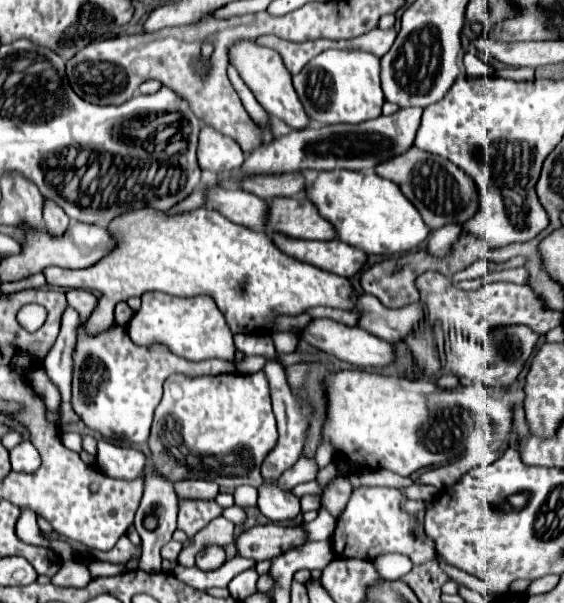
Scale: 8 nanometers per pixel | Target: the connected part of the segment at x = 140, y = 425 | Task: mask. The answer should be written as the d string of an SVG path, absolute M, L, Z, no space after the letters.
M80 326L78 330L78 346L76 346L76 354L74 354L74 380L72 380L72 406L74 412L82 418L82 422L100 432L106 438L124 438L132 444L142 444L148 440L150 434L150 424L154 418L154 410L158 406L163 393L163 383L170 374L184 374L185 376L204 376L204 374L226 374L226 372L234 372L232 364L222 362L222 360L208 360L208 362L190 362L178 356L172 356L166 348L140 348L136 346L128 334L126 328L116 326L110 332L96 336L96 338L88 338L84 336L84 330Z

